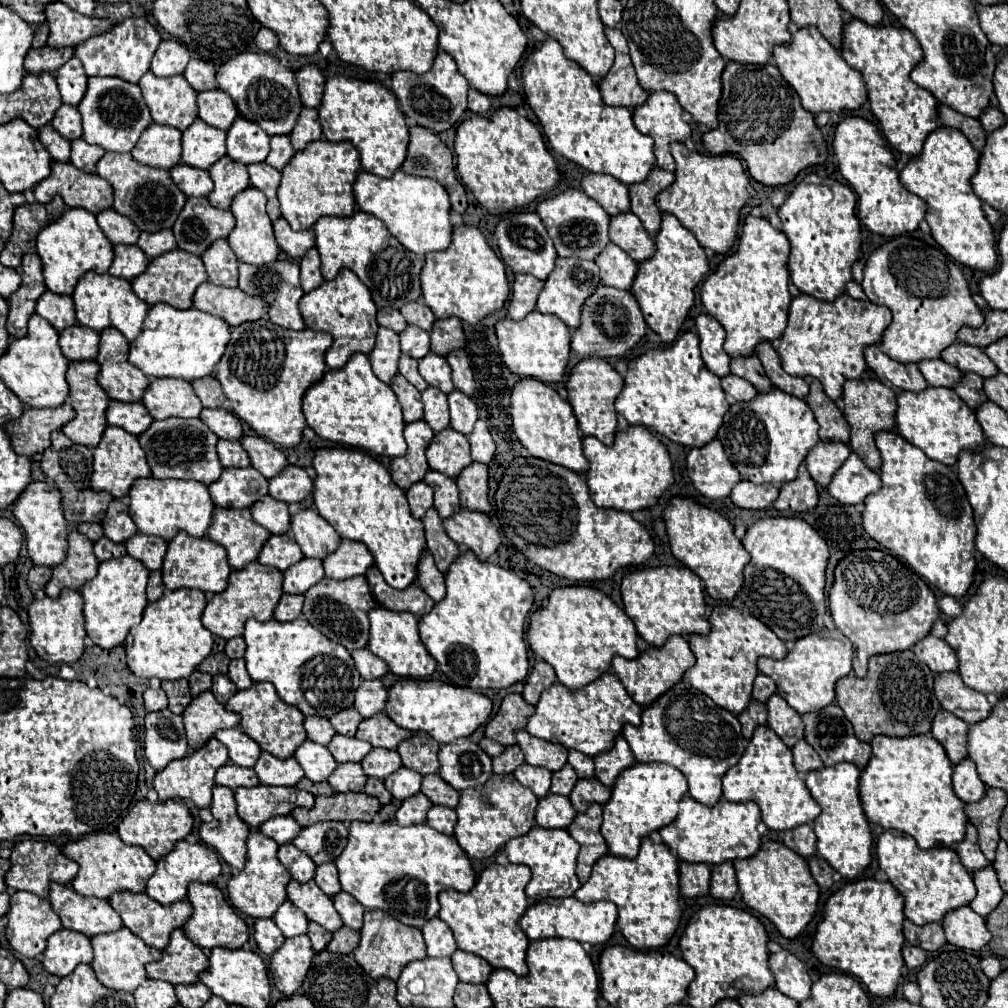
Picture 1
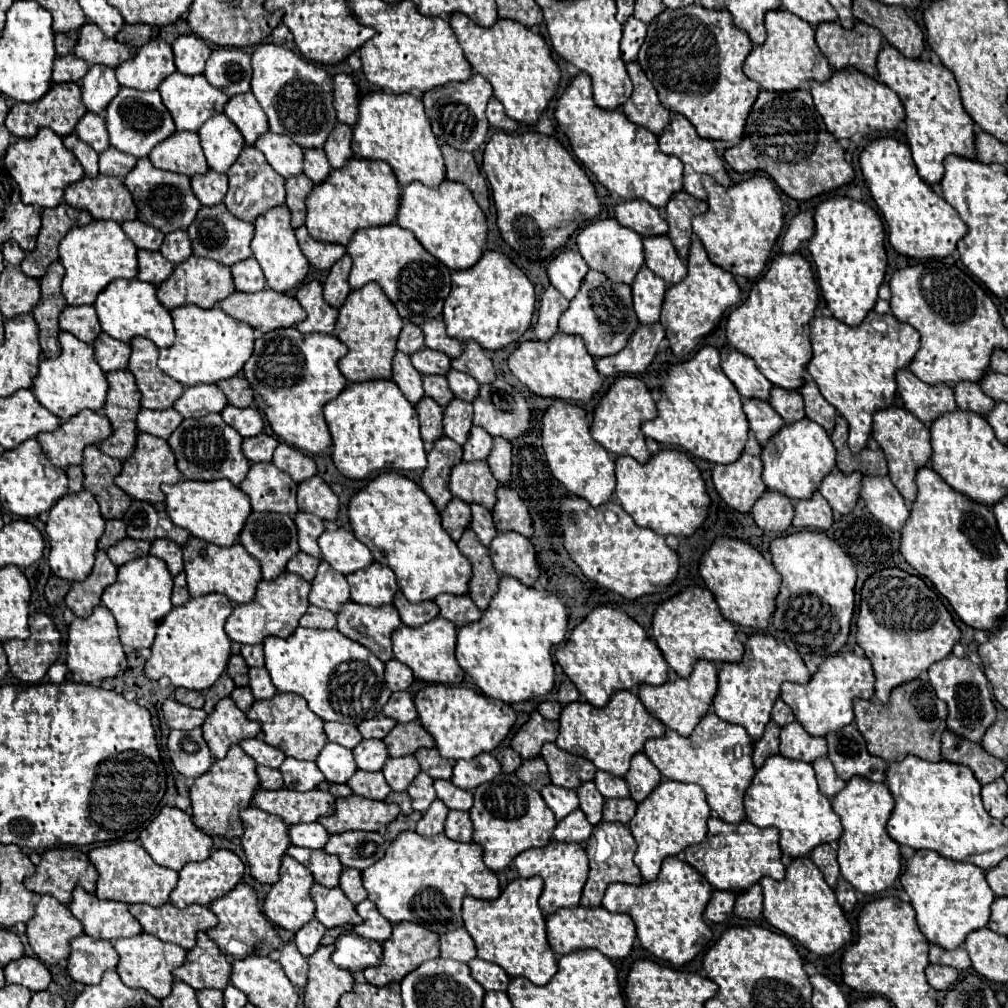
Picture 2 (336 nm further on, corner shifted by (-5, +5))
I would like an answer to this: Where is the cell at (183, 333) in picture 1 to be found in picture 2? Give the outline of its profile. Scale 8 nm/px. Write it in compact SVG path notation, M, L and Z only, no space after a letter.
M185 305L173 309L171 315L177 331L177 341L173 347L161 349L159 367L185 387L229 379L237 375L243 369L243 363L247 363L251 357L255 329L251 329L249 323L229 317L223 309L199 309L197 305Z

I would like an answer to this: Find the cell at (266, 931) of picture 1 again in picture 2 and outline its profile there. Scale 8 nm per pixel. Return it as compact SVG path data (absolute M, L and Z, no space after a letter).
M287 943L281 949L281 959L279 959L281 967L285 969L285 975L289 977L289 981L297 987L305 987L307 985L307 959L297 951L295 943Z

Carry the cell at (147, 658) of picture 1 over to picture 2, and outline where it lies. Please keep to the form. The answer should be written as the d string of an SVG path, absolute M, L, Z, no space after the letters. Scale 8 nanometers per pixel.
M219 593L197 597L181 607L173 607L167 619L163 619L163 623L157 627L151 659L145 663L145 675L149 679L167 677L173 687L185 687L193 691L209 689L225 671L231 655L231 639L223 629L231 613L233 603Z

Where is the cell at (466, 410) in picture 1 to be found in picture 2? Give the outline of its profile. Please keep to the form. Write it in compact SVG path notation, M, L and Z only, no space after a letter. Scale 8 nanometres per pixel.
M473 427L471 437L463 445L463 461L485 461L491 453L491 435L483 427Z

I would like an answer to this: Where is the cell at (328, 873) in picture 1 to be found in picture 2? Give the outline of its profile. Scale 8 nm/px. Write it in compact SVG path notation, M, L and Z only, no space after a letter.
M343 869L339 887L343 889L343 893L349 897L349 901L353 905L359 905L363 899L367 899L367 891L361 887L361 871L359 869Z

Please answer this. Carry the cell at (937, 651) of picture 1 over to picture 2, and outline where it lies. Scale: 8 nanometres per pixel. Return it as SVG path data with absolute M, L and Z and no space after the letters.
M949 655L943 661L931 665L929 681L935 695L947 703L947 729L951 729L951 733L961 739L981 743L987 727L991 727L991 723L997 719L997 707L993 703L991 685L985 673L967 657L959 659L955 655Z

